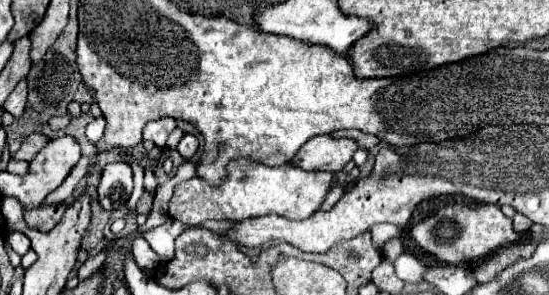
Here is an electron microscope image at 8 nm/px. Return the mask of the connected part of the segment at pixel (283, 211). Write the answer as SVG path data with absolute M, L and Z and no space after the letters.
M236 158L228 164L228 176L220 186L210 186L202 178L190 178L174 188L168 202L168 216L182 224L204 224L206 220L244 220L266 214L278 214L292 220L302 220L314 214L324 202L334 174L330 172L308 172L300 166L282 164L266 166L254 160Z

